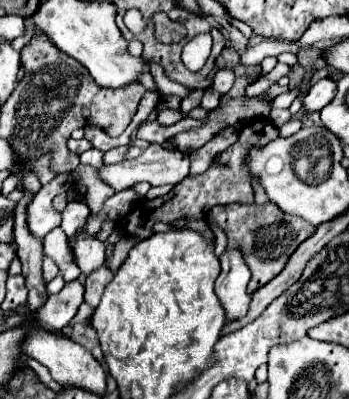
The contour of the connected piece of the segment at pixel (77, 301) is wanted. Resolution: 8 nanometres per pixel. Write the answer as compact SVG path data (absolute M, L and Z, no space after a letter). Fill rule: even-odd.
M80 281L66 283L66 287L58 295L50 295L48 301L36 313L36 321L46 323L54 329L64 329L76 315L76 309L84 301L84 287Z

